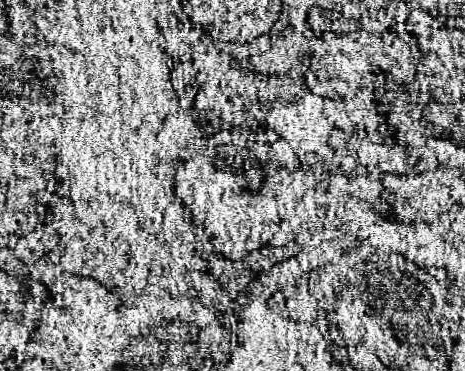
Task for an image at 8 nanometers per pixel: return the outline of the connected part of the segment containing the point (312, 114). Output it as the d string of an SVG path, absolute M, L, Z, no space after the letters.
M309 93L293 103L277 103L277 101L269 101L269 103L259 103L259 109L263 123L271 129L275 129L285 141L293 143L297 149L305 151L305 153L315 153L317 149L321 149L323 145L327 145L329 139L329 131L331 131L331 123L325 119L325 115L321 113L321 97L315 93Z

